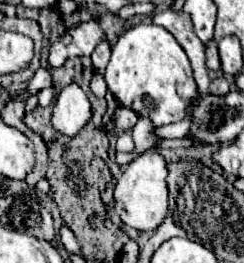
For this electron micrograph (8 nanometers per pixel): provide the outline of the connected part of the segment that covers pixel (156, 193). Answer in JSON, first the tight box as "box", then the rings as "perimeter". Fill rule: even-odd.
{"box":[114,153,168,231],"perimeter":[[[144,153],[126,165],[126,171],[114,185],[114,209],[122,223],[138,231],[154,231],[168,215],[168,187],[166,161],[160,153]]]}

